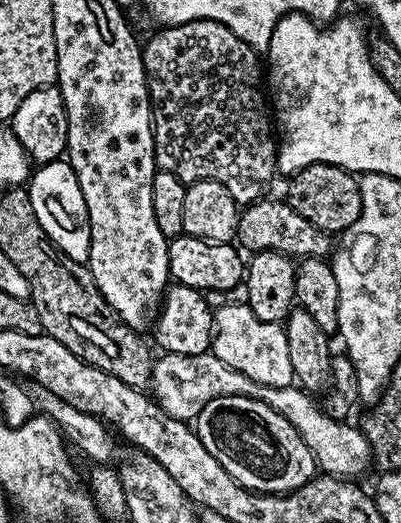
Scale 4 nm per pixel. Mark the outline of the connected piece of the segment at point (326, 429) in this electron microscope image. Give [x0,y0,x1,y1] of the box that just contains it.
[150,351,372,479]

